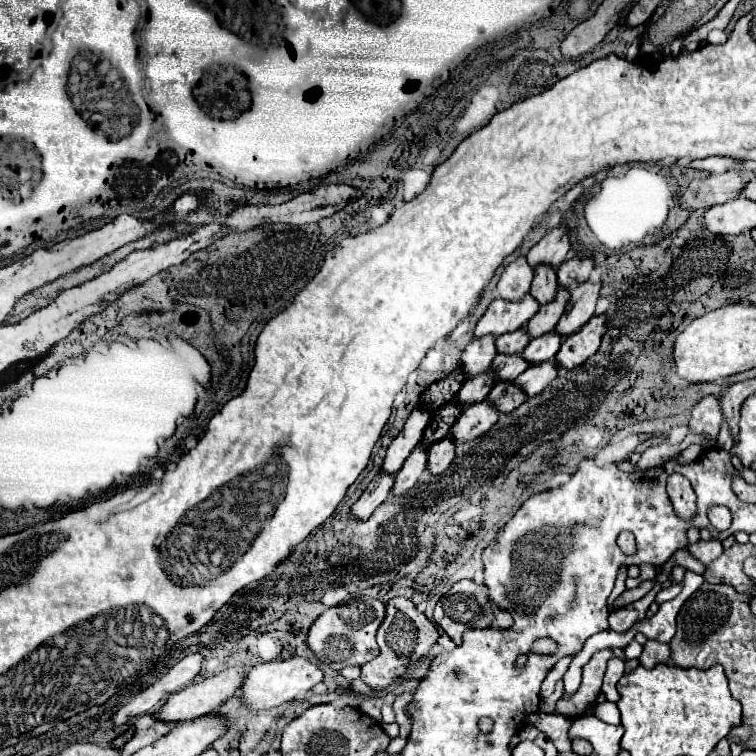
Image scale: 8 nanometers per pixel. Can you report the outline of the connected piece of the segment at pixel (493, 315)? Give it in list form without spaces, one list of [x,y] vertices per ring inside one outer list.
[[[527,294],[521,302],[507,302],[507,300],[493,300],[487,312],[475,326],[475,336],[501,336],[505,332],[515,332],[523,328],[539,310],[537,300]]]

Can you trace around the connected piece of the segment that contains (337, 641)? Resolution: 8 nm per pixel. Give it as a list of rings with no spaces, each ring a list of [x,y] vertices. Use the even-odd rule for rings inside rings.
[[[359,598],[353,604],[341,604],[327,608],[309,628],[305,644],[317,656],[317,660],[333,670],[341,670],[343,666],[363,666],[371,658],[377,656],[375,632],[385,618],[383,602],[375,598]]]

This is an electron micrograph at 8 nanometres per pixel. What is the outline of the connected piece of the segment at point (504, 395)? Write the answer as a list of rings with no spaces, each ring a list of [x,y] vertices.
[[[495,382],[487,400],[501,414],[507,414],[507,412],[513,412],[515,408],[519,408],[527,398],[523,396],[523,392],[513,382]]]

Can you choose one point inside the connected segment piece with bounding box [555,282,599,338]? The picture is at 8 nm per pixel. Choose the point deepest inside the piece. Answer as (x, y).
(578, 312)

